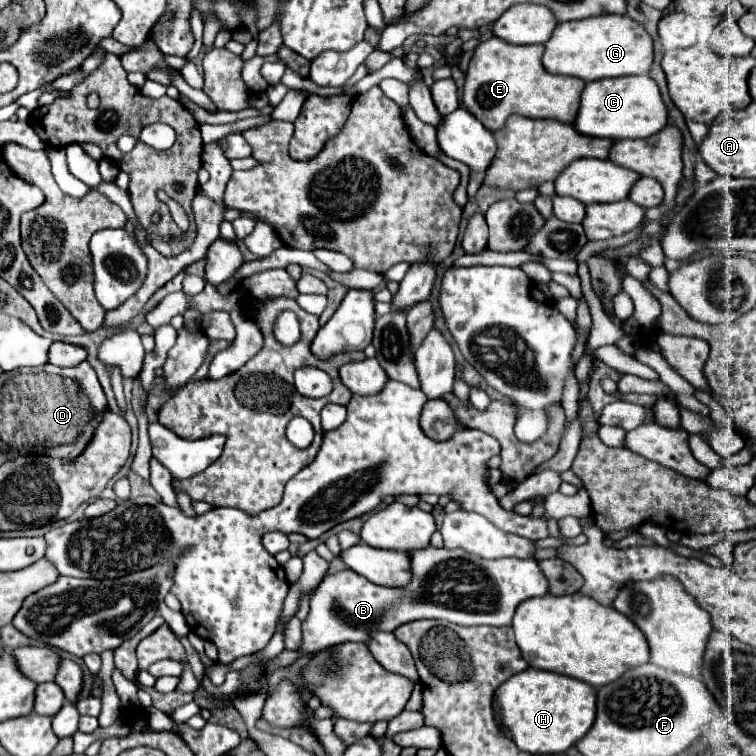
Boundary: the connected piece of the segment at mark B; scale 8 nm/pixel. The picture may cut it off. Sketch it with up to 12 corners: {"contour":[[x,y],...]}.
{"contour":[[410,550],[412,580],[328,574],[300,652],[414,620],[510,626],[536,560]]}

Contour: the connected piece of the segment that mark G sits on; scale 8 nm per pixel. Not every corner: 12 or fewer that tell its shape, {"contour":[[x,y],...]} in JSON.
{"contour":[[628,16],[562,22],[550,74],[584,82],[646,74],[652,38]]}

